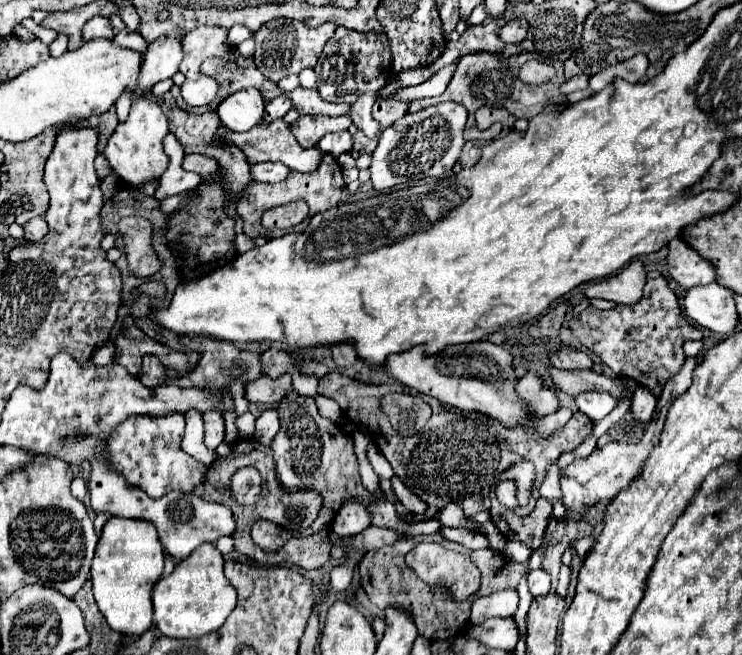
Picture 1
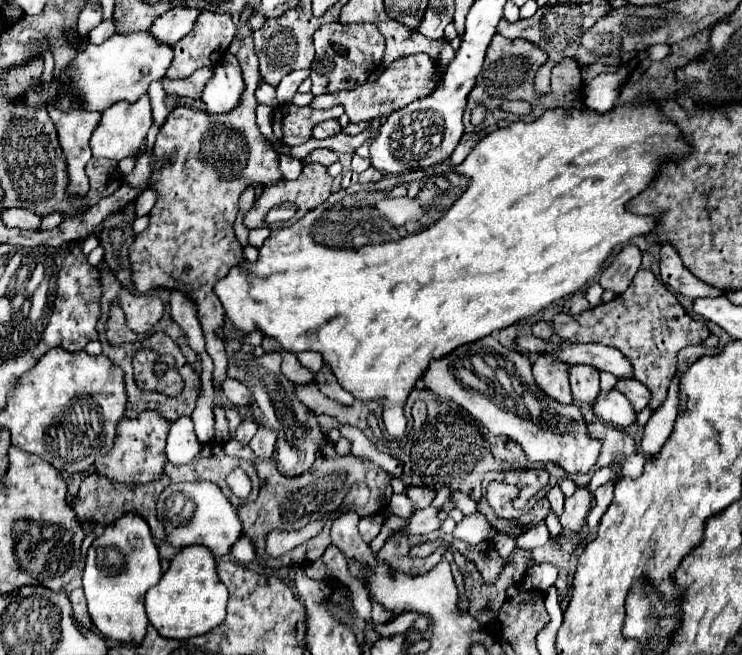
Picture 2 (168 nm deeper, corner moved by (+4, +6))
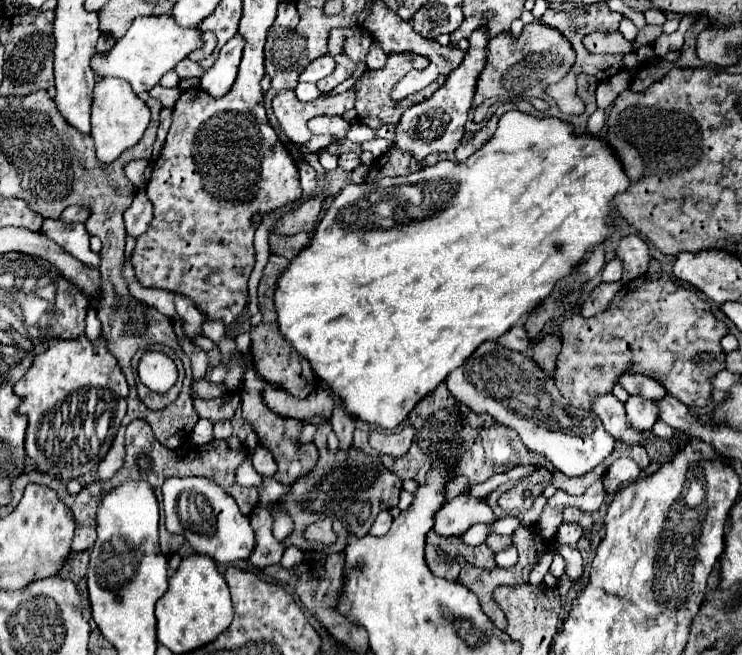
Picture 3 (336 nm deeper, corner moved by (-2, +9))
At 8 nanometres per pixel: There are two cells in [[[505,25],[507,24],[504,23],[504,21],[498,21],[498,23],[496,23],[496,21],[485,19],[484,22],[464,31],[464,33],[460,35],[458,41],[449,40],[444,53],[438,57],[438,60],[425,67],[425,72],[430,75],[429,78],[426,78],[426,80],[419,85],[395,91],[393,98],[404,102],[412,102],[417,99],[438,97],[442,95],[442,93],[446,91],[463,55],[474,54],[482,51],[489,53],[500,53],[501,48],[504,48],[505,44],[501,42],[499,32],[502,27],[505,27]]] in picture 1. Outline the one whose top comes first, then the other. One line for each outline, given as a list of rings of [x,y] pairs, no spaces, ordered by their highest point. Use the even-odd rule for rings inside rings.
[[[485,19],[474,27],[470,27],[460,35],[458,41],[447,42],[444,53],[438,57],[437,61],[425,67],[425,72],[431,75],[442,69],[442,67],[454,64],[463,55],[474,54],[476,52],[500,53],[505,47],[499,37],[502,27],[507,25],[504,21],[490,21]]]
[[[457,59],[454,64],[442,67],[442,69],[431,74],[429,78],[426,78],[426,80],[419,85],[395,91],[393,98],[404,102],[412,102],[417,99],[442,95],[448,87],[459,61],[460,59]]]

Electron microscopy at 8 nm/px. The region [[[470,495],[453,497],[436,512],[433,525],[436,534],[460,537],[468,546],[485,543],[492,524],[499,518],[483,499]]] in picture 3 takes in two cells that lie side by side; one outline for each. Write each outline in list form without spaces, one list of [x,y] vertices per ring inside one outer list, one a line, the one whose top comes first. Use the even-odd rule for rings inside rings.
[[[462,494],[447,501],[434,518],[433,531],[439,536],[461,537],[474,524],[492,526],[499,518],[483,499]]]
[[[474,524],[474,526],[468,528],[466,534],[461,536],[460,540],[468,546],[478,546],[485,543],[487,536],[491,533],[491,527],[486,524]]]

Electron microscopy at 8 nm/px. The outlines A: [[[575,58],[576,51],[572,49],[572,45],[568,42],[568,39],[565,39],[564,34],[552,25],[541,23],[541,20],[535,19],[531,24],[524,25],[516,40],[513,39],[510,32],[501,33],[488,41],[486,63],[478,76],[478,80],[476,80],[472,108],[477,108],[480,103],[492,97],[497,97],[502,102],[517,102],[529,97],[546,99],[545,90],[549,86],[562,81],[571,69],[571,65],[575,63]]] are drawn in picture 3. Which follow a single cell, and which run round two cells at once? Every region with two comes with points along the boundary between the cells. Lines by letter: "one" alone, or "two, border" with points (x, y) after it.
A: one

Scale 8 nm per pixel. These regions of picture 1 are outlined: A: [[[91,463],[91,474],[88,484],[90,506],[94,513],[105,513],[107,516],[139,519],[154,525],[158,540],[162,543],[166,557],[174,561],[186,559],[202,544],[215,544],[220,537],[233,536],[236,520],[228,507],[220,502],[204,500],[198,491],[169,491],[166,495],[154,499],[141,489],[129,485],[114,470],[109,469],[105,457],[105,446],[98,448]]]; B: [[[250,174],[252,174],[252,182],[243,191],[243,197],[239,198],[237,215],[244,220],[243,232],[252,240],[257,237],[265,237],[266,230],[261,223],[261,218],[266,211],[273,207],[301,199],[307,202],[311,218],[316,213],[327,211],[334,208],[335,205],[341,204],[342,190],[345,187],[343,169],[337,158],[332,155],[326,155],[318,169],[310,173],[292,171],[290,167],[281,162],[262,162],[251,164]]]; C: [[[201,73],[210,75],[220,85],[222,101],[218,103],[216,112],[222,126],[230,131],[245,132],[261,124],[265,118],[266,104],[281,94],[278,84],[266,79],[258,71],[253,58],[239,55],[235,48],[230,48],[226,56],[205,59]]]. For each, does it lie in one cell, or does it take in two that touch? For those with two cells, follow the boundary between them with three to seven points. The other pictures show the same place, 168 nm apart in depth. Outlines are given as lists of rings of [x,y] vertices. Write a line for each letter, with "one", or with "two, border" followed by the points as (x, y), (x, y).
A: one
B: two, border (290, 169), (288, 175), (280, 182), (271, 183), (252, 180)
C: two, border (222, 99), (236, 90), (254, 87), (265, 104)

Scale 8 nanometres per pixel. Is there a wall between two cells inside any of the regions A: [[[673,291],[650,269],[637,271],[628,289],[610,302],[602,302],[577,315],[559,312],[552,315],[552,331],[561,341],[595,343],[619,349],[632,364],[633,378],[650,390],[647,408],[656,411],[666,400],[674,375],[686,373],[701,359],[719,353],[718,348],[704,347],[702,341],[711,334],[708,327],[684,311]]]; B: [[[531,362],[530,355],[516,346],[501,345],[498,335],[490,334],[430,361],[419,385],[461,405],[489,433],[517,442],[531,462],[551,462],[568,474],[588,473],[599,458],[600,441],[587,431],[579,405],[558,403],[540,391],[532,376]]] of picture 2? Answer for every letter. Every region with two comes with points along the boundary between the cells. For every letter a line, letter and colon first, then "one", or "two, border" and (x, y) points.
A: two, border (700, 345), (686, 345), (677, 353), (677, 371)
B: one

